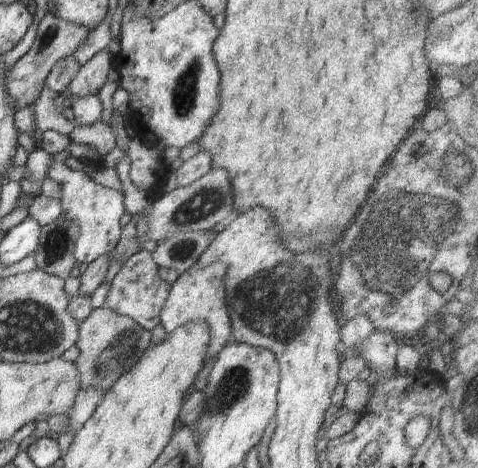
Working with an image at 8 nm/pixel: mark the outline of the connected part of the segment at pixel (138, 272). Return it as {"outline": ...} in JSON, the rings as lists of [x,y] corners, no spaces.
{"outline":[[[141,250],[123,263],[121,269],[111,281],[111,288],[104,301],[104,307],[109,307],[117,315],[127,316],[136,321],[141,327],[152,331],[160,324],[160,313],[163,303],[167,301],[171,284],[161,280],[157,274],[158,267],[153,256]]]}

